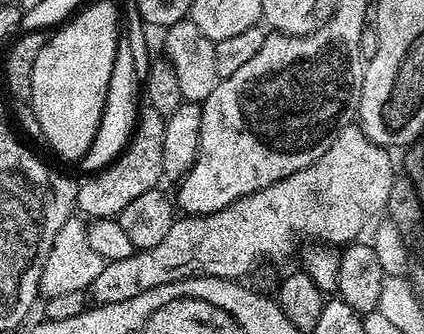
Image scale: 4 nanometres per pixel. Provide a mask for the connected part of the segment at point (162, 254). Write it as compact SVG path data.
M358 126L342 128L340 129L338 138L334 138L330 150L326 150L326 154L322 154L322 158L318 158L318 162L310 162L310 166L306 166L302 170L298 170L294 174L290 174L286 178L282 178L278 182L274 182L270 186L258 190L254 194L244 196L240 200L235 200L230 206L226 206L214 214L206 214L205 216L181 215L179 218L173 219L170 231L166 234L166 238L162 238L162 242L158 242L158 246L134 250L130 254L130 258L118 258L117 260L107 261L102 270L102 274L98 274L98 278L94 278L94 282L92 283L90 289L91 303L99 306L101 304L113 304L114 302L126 302L126 298L138 298L138 294L146 294L146 290L154 290L154 286L166 286L167 284L178 282L179 280L191 280L194 276L213 276L219 280L239 281L241 279L240 276L246 275L247 272L254 271L263 260L284 260L287 256L294 255L296 247L300 244L300 240L312 240L308 242L319 242L324 246L347 245L349 242L355 241L357 237L359 237L356 235L367 226L368 219L370 219L371 216L377 215L376 217L379 217L388 207L390 186L394 179L391 154L393 153L389 151L387 147L374 143Z

